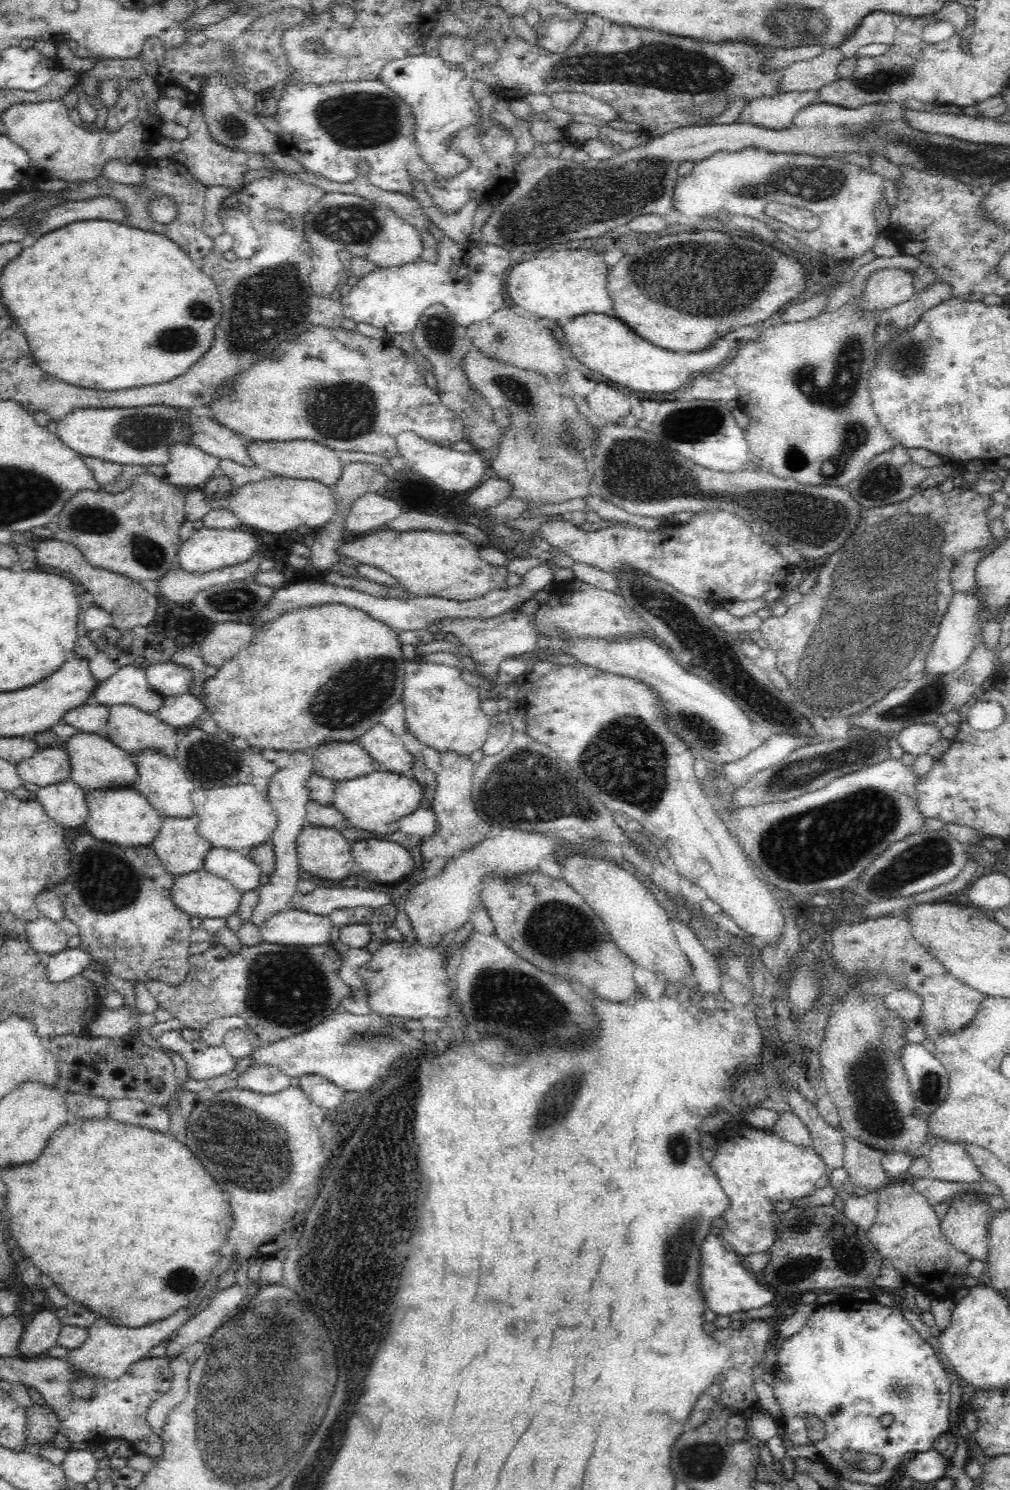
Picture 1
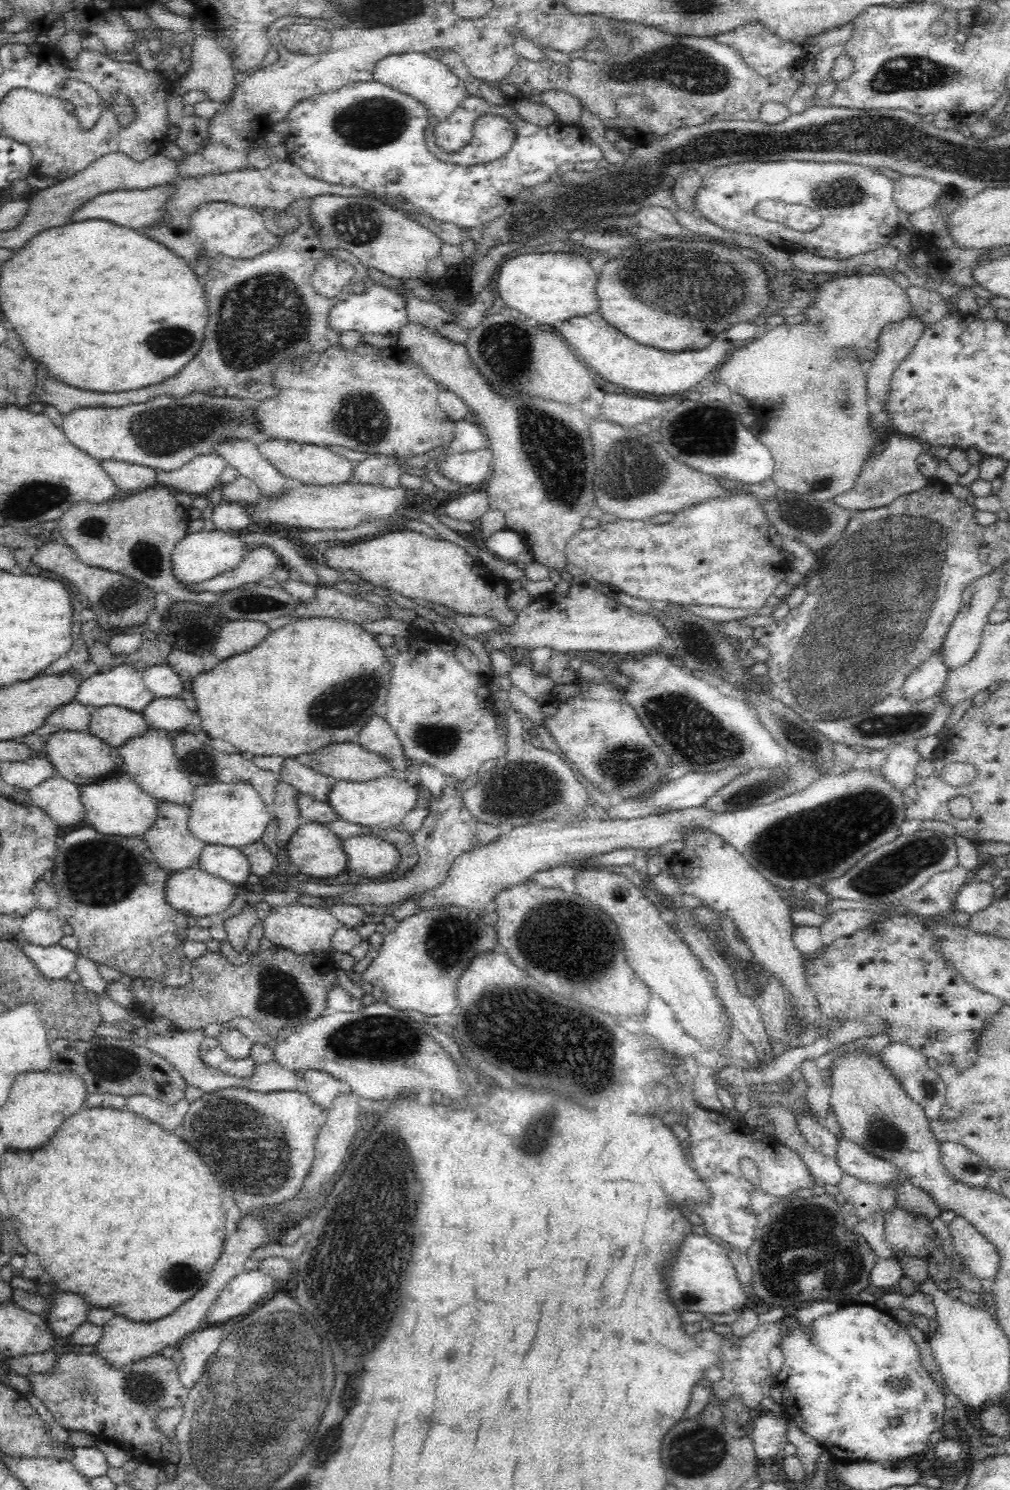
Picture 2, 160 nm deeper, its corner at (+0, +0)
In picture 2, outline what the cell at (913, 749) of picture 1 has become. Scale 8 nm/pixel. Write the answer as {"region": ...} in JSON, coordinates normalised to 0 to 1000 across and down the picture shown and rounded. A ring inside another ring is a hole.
{"region":[[[889,500],[873,511],[870,517],[877,521],[877,524],[881,524],[894,532],[906,525],[910,510],[911,507],[905,501]]]}

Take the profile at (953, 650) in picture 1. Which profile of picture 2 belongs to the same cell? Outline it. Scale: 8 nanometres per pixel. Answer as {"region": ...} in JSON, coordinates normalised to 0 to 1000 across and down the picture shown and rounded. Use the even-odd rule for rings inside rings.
{"region":[[[929,436],[922,439],[897,456],[889,465],[896,470],[917,471],[931,466],[939,454],[939,448]]]}

